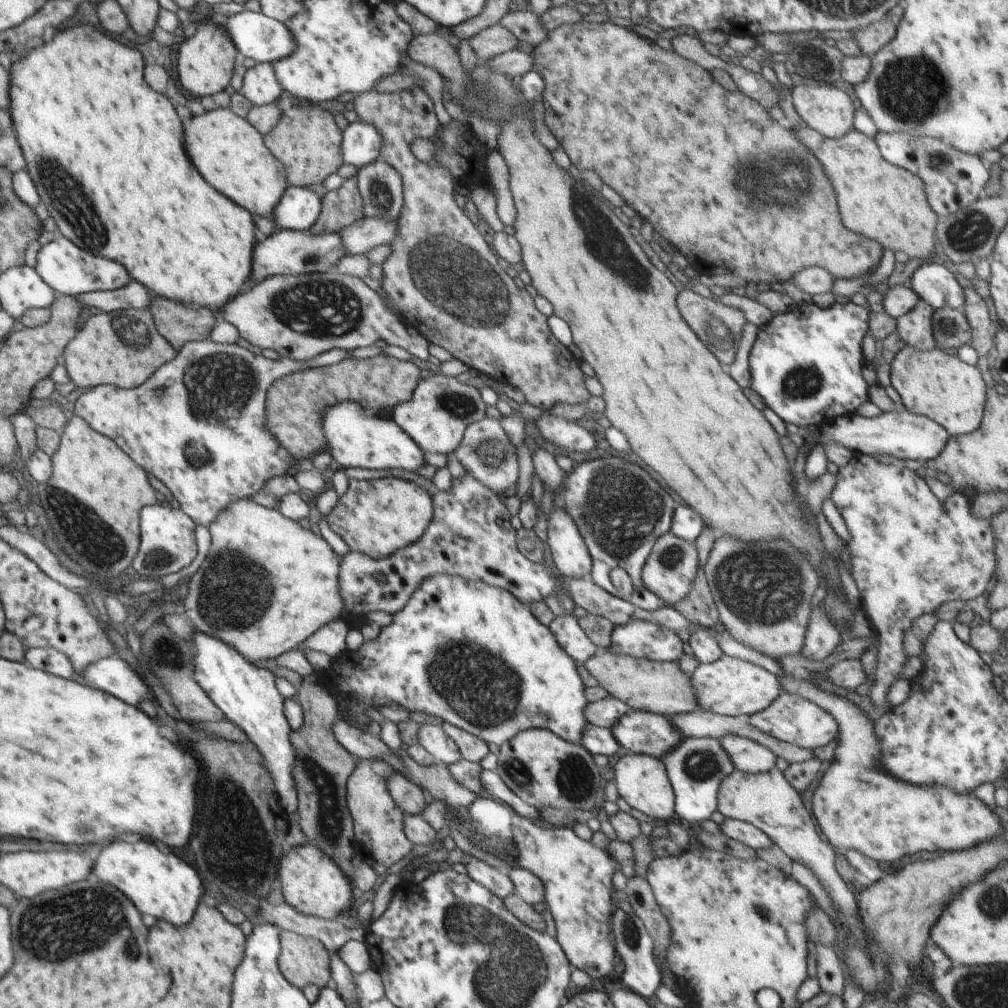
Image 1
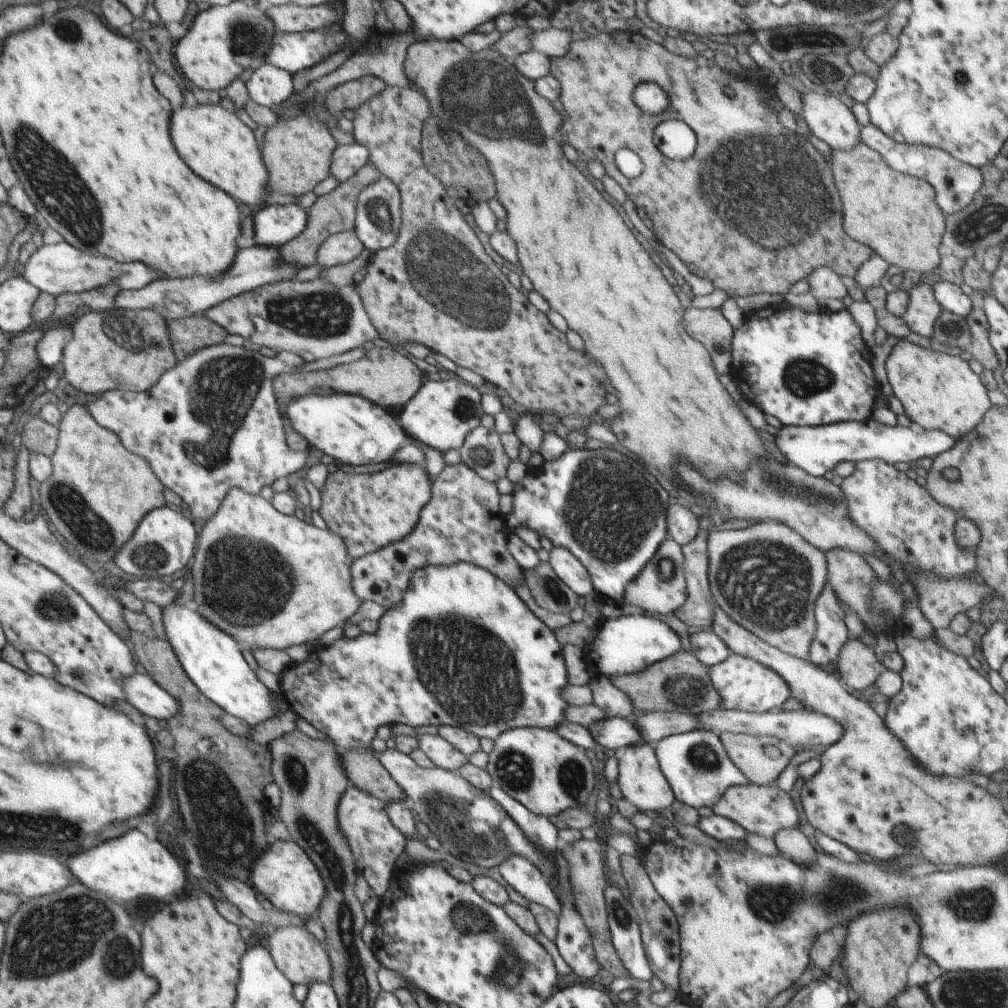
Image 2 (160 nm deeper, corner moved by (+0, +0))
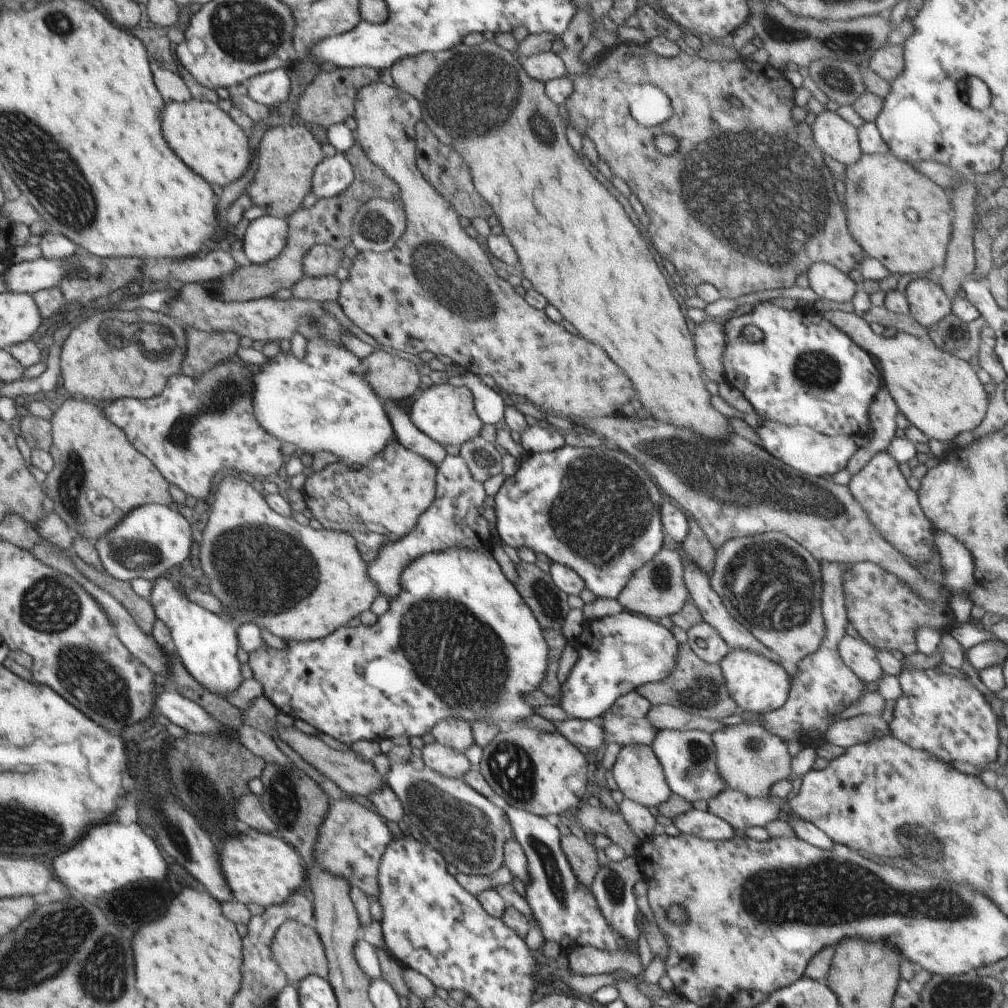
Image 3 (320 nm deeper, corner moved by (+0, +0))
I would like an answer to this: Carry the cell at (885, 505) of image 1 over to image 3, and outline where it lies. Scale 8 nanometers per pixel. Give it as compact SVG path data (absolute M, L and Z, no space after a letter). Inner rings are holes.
M886 450L874 454L864 468L856 476L852 476L848 486L856 502L862 506L871 526L878 530L878 534L882 534L886 542L890 542L898 552L917 562L926 563L932 560L933 547L936 547L934 524L922 512L918 492L908 486L899 463Z

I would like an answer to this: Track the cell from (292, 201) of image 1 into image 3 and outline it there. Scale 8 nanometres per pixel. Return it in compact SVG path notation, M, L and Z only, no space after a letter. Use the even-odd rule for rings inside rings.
M264 215L250 221L243 239L243 252L252 264L264 264L280 255L288 244L287 218Z

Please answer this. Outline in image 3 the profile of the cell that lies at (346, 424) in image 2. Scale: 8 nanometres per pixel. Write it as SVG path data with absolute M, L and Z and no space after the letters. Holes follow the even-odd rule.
M310 338L306 342L304 358L296 358L292 352L279 353L260 366L260 372L256 372L253 378L252 400L258 424L262 424L262 428L280 442L294 444L300 453L314 455L316 452L332 452L345 463L366 465L378 454L385 453L388 444L397 441L384 403L374 394L372 386L368 386L366 368L358 356L345 346L338 346L326 338Z

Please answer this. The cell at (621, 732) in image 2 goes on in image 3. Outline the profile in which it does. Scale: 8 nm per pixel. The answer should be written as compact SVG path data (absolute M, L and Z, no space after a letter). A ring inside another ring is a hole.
M570 717L564 722L554 723L554 726L561 733L561 736L564 736L578 748L585 747L594 751L606 741L606 734L602 730L602 724L594 719L581 720Z

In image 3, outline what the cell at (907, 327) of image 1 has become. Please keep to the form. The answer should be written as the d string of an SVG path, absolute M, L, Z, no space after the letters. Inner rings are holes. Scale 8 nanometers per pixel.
M912 280L906 288L905 296L912 318L927 329L952 313L950 298L941 286L932 280Z

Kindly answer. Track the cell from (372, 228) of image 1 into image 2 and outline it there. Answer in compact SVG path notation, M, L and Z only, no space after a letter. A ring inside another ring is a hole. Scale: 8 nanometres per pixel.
M354 230L334 233L317 250L317 264L323 268L346 264L365 250Z

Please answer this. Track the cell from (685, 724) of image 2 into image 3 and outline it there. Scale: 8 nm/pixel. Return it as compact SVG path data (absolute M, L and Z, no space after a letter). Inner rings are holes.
M614 712L603 713L598 723L606 734L607 743L617 743L620 746L642 744L651 746L658 730L650 724L648 718L632 718L618 716Z

